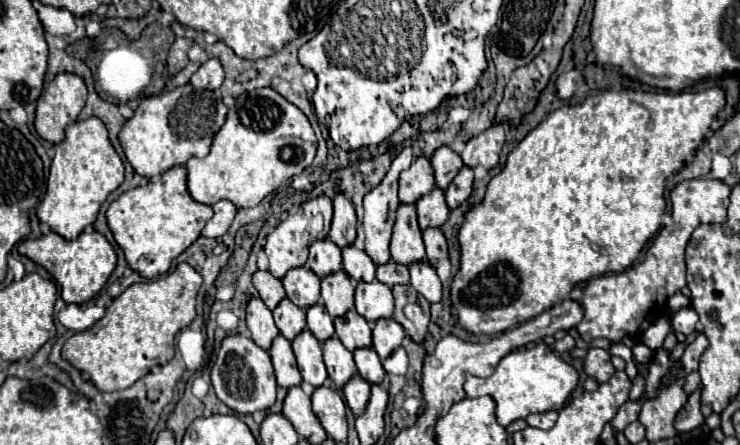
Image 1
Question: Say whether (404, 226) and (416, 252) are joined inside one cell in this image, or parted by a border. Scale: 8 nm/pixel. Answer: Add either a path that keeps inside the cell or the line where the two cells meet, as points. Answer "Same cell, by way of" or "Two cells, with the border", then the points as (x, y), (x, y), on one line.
Same cell, by way of (418, 251)

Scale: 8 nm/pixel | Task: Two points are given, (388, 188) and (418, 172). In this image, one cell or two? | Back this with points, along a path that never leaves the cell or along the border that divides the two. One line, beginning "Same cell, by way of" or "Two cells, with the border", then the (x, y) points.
Two cells, with the border (401, 203), (398, 196), (399, 177), (403, 171), (406, 171), (408, 168), (410, 168), (415, 157)

